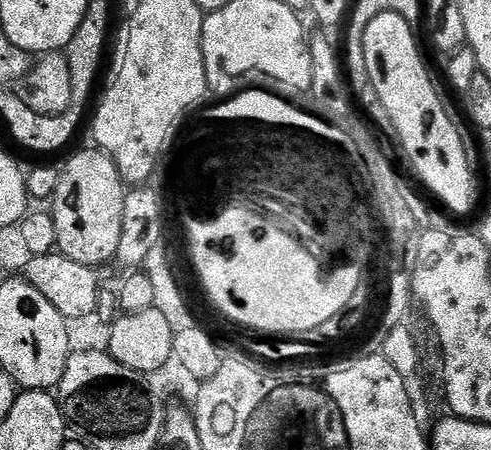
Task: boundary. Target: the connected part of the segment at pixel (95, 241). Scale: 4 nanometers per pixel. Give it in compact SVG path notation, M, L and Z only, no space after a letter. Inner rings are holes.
M96 147L77 153L65 166L60 166L57 175L57 186L51 198L51 214L57 236L56 248L64 257L75 259L75 263L83 263L98 267L112 262L117 255L119 235L123 231L123 203L127 186L121 180L121 172L106 153Z

